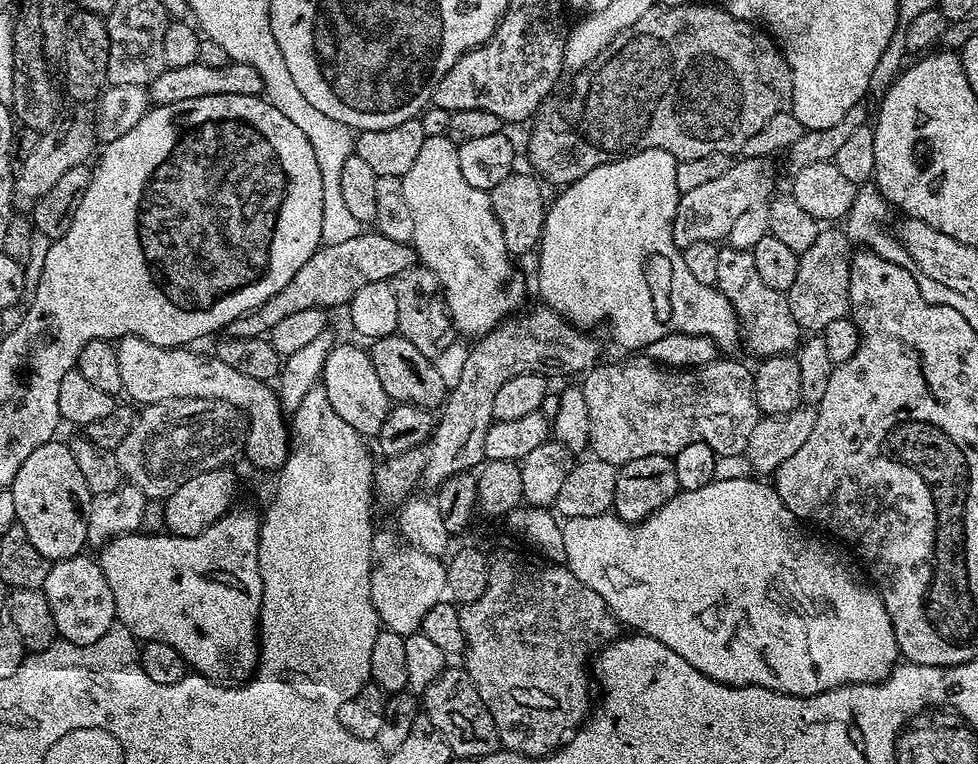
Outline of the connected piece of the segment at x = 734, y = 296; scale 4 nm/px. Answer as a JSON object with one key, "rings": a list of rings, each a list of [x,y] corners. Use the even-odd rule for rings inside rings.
{"rings":[[[731,246],[721,247],[718,254],[718,278],[715,287],[734,306],[736,315],[740,317],[742,344],[756,355],[787,356],[795,353],[802,343],[802,329],[794,322],[794,314],[790,314],[790,302],[787,295],[773,290],[762,282],[758,270],[754,267],[751,251],[736,249]]]}

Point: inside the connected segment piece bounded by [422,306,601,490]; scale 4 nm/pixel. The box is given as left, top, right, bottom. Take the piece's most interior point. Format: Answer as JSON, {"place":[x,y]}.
{"place":[541,341]}

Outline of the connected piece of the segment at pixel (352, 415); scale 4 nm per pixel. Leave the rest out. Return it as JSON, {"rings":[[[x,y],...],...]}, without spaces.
{"rings":[[[337,343],[324,360],[322,386],[326,390],[326,398],[330,398],[330,406],[338,413],[342,422],[350,422],[359,436],[365,438],[379,437],[382,422],[386,422],[390,401],[386,390],[382,390],[382,382],[378,382],[378,374],[374,374],[371,355],[352,344]]]}

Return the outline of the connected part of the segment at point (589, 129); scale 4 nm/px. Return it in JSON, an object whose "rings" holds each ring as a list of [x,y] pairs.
{"rings":[[[676,4],[673,8],[653,6],[646,10],[646,14],[642,14],[642,18],[638,18],[638,22],[620,29],[620,33],[612,39],[610,46],[606,46],[606,50],[598,54],[598,58],[591,60],[585,68],[579,69],[573,75],[576,77],[572,80],[572,93],[569,94],[568,101],[550,109],[549,112],[541,111],[535,117],[531,125],[532,133],[528,136],[528,160],[532,163],[531,171],[545,181],[548,179],[552,184],[567,186],[582,178],[582,174],[590,174],[594,166],[602,166],[612,160],[619,160],[621,156],[631,156],[633,152],[651,148],[666,150],[677,160],[702,158],[702,154],[715,152],[736,154],[746,146],[746,138],[750,138],[750,134],[758,134],[758,130],[762,130],[762,126],[766,126],[766,122],[770,122],[774,114],[785,111],[792,102],[792,75],[786,58],[776,47],[776,41],[757,25],[740,20],[724,8],[712,4]]]}

